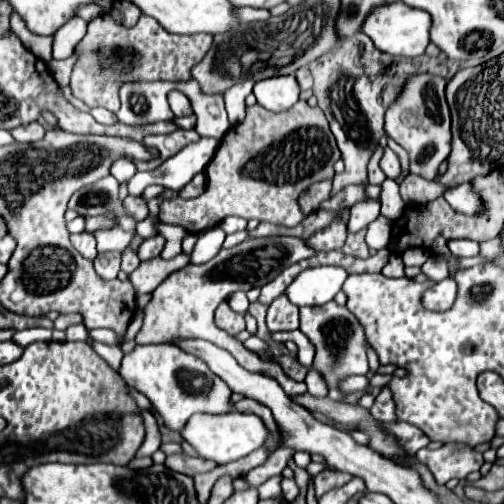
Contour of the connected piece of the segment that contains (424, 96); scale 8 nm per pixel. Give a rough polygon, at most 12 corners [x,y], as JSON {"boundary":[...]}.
{"boundary":[[407,78],[385,130],[411,174],[437,178],[451,150],[447,80]]}

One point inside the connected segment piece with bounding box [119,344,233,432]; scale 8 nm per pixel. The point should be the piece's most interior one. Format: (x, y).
(179, 385)

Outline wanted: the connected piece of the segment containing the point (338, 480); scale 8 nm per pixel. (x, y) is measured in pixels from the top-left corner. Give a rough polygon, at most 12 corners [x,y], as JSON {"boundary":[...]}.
{"boundary":[[323,470],[313,478],[315,498],[339,488],[353,476]]}

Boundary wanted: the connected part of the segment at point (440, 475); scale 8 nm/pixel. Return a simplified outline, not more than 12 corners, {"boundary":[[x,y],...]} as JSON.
{"boundary":[[467,444],[423,448],[417,460],[437,484],[465,478],[483,464]]}

